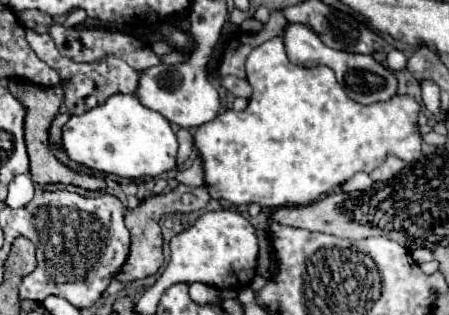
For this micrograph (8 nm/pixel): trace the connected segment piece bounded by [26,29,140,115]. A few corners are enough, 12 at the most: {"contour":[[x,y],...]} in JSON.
{"contour":[[26,29],[32,51],[62,79],[70,115],[134,95],[140,73],[118,57],[74,63],[48,33]]}

